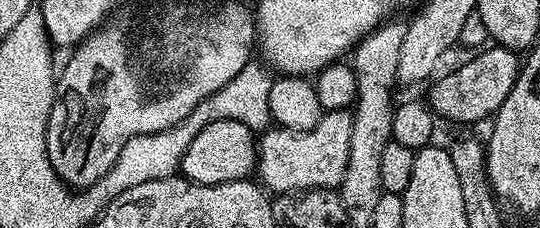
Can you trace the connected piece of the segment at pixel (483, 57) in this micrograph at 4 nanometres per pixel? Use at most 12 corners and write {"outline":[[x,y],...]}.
{"outline":[[504,46],[438,77],[427,105],[438,119],[492,119],[517,83]]}

